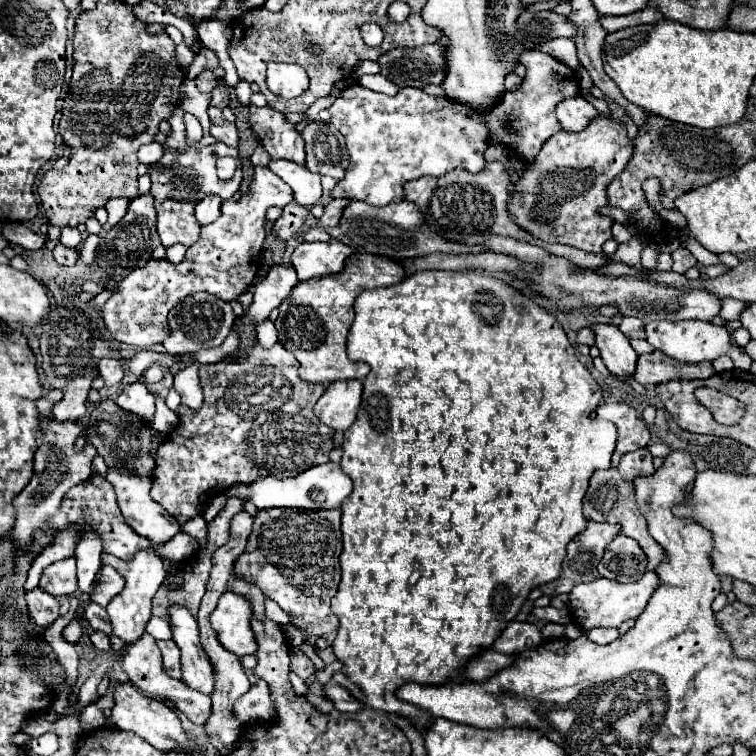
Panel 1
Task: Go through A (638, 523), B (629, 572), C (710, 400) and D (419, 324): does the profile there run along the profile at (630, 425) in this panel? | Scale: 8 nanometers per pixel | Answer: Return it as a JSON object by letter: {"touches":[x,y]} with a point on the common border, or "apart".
{"A":{"touches":[625,453]},"B":"apart","C":"apart","D":{"touches":[613,424]}}

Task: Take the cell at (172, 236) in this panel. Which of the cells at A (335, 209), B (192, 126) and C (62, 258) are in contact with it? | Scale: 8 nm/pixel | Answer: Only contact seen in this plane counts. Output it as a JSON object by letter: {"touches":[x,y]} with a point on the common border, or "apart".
{"A":"apart","B":{"touches":[185,133]},"C":"apart"}

